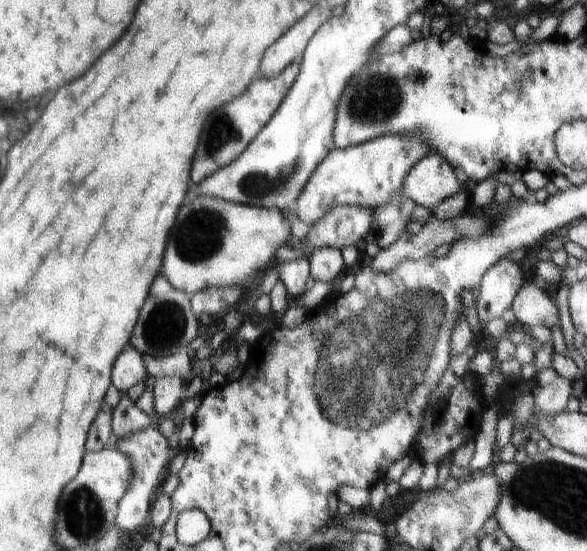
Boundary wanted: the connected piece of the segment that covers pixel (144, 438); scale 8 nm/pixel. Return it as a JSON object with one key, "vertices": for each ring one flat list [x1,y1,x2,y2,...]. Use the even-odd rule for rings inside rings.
{"vertices":[[153,425,144,427,142,431,132,433,128,437,122,437,122,439,115,439,112,435,109,446,120,449,120,453,128,453,128,457,132,457,132,461,136,465,135,484,128,489,127,495,120,500,118,511,120,530,126,531,126,534,129,535,150,522,150,497,152,497,152,491,160,483,160,475,164,473,166,465,178,454,179,450,172,449,168,445,168,439,160,433,157,426]]}

